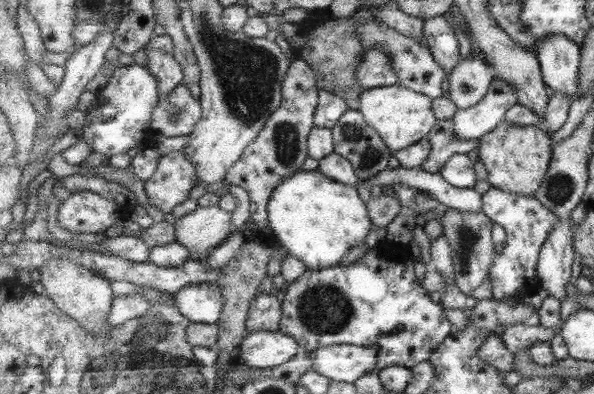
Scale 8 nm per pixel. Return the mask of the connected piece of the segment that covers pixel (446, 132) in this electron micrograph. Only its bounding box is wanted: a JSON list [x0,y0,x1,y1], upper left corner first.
[422,119,479,173]

